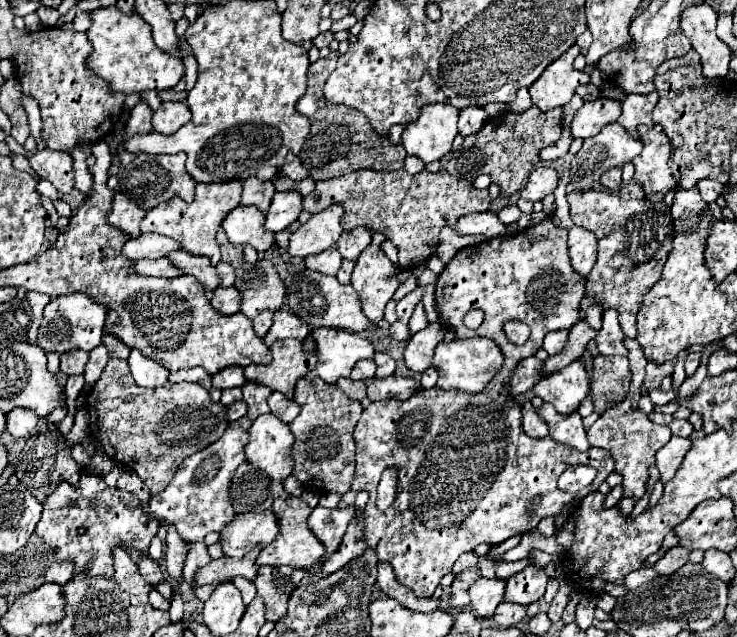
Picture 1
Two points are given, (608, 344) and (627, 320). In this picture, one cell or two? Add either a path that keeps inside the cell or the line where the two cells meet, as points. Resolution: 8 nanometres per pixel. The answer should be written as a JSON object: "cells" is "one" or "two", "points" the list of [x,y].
{"cells":"two","points":[[619,312],[620,327],[622,328],[625,337]]}

